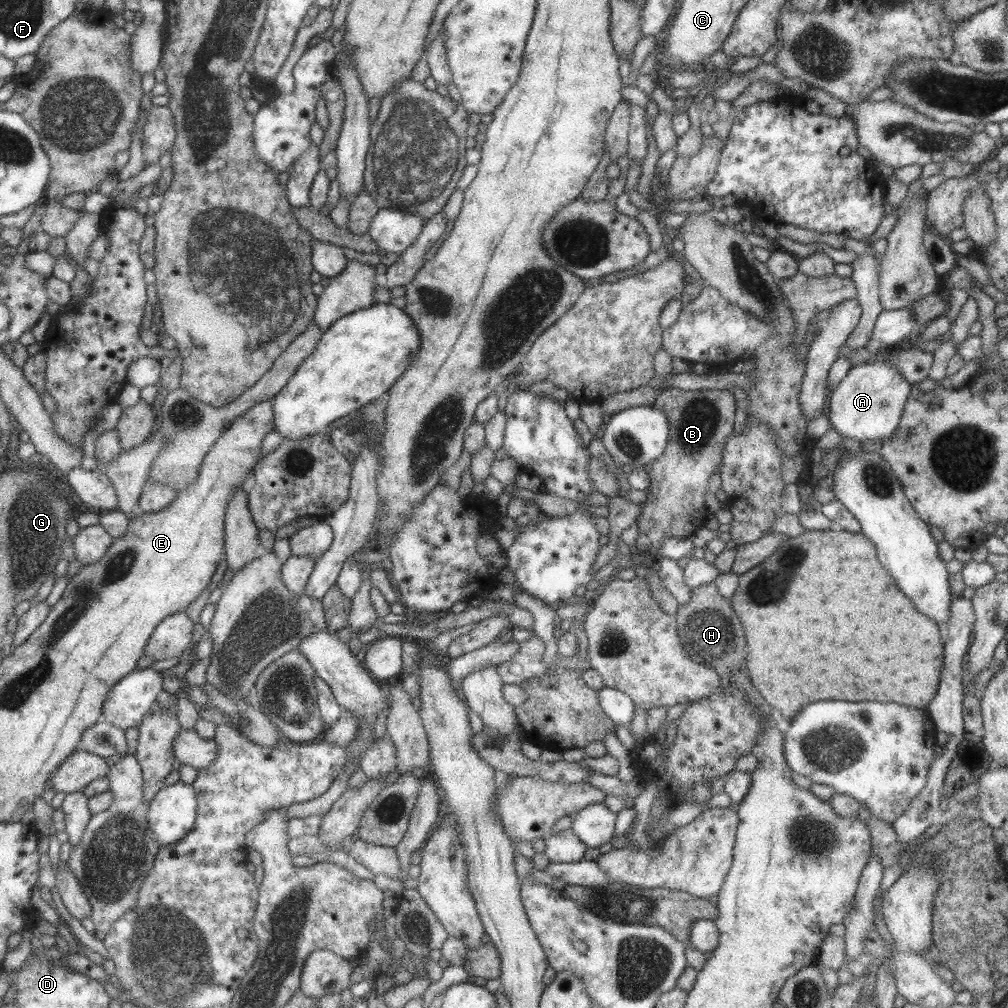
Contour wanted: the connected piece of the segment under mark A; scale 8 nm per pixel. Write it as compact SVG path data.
M887 359L853 365L828 395L827 418L830 427L842 438L855 442L891 440L910 393L907 382L895 365Z

